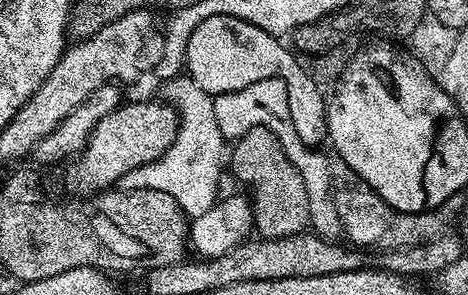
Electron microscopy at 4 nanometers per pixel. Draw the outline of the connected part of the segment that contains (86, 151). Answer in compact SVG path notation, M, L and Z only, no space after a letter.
M164 99L132 101L129 105L122 103L92 128L83 149L63 166L64 177L68 181L76 181L76 189L80 192L77 194L80 195L95 195L111 189L122 175L134 171L134 167L142 167L161 157L170 143L174 143L179 126L179 114Z

